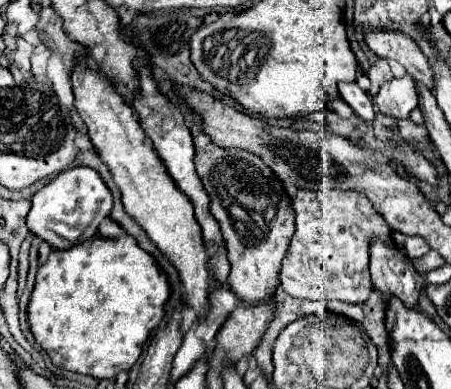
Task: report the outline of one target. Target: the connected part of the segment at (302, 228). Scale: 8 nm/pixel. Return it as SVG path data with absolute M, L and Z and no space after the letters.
M319 189L297 191L293 199L295 209L295 235L291 237L291 245L283 259L283 267L279 273L281 287L291 297L313 299L313 301L345 301L345 303L363 303L371 293L371 277L369 277L369 239L373 235L391 241L391 229L375 213L373 205L367 197L355 191L335 191L335 189Z

